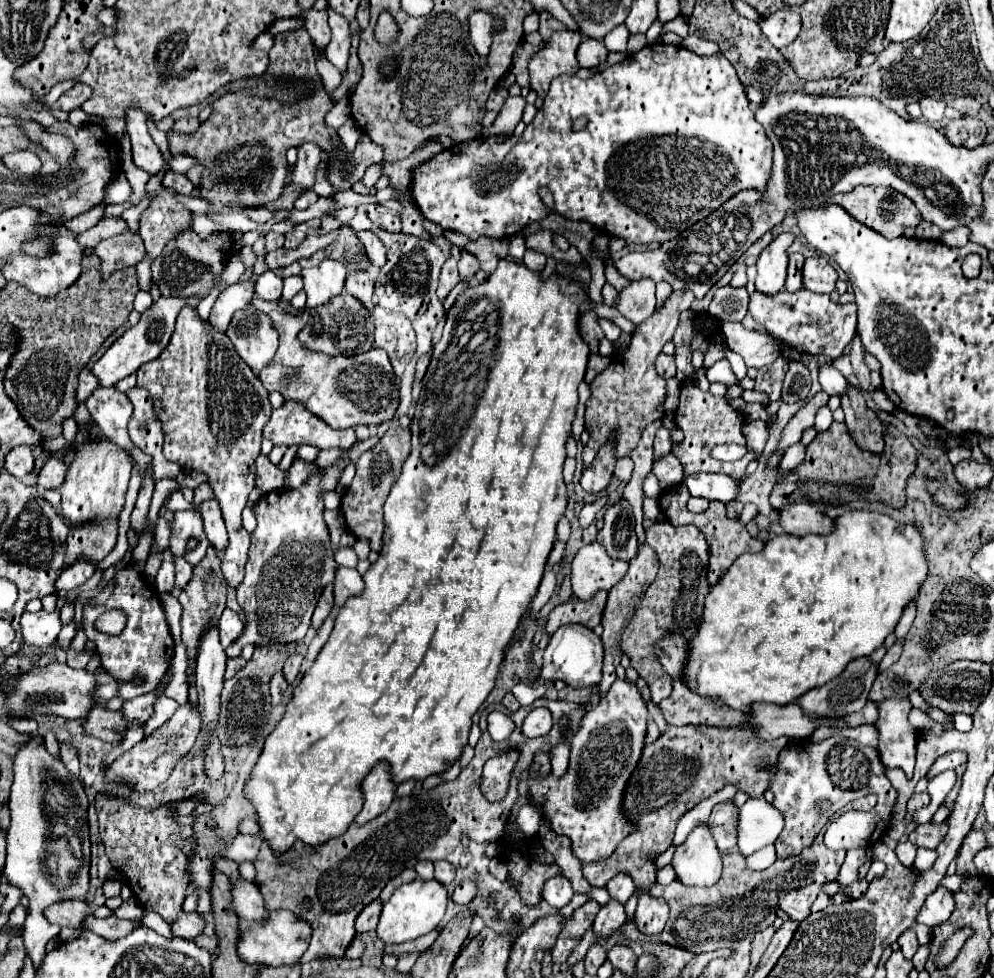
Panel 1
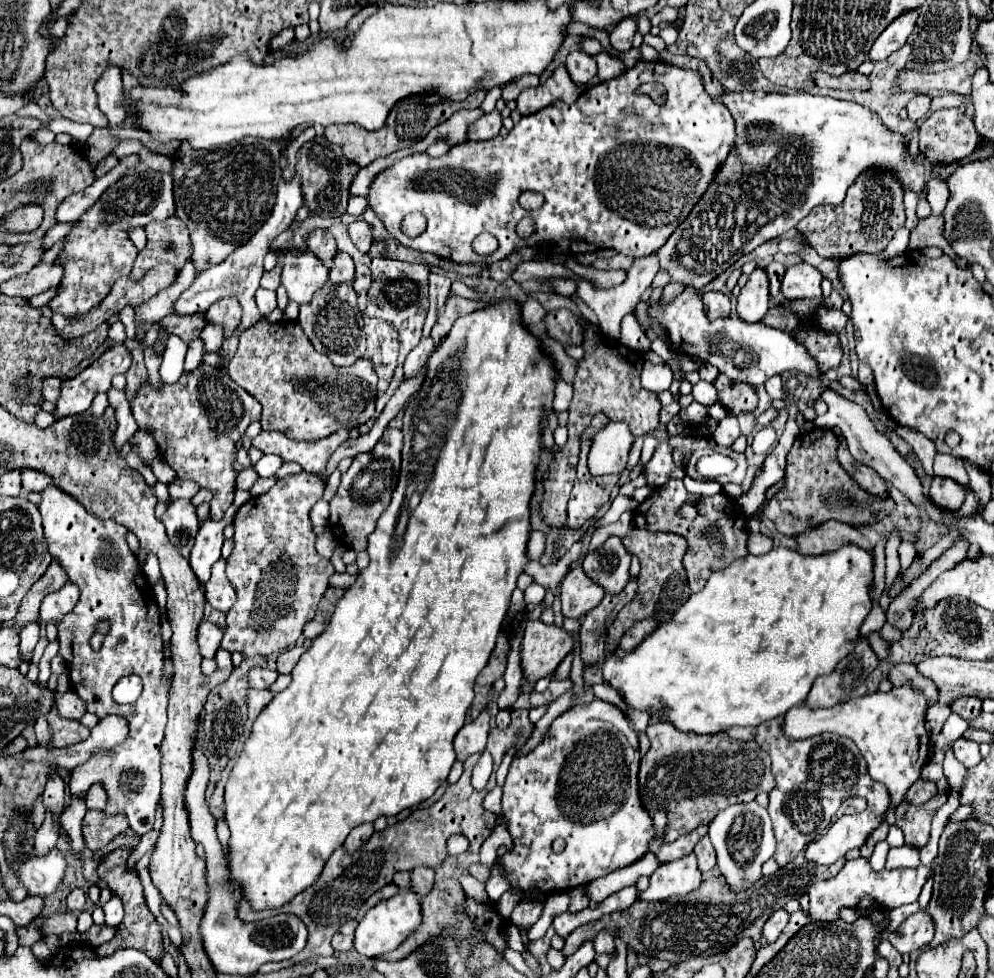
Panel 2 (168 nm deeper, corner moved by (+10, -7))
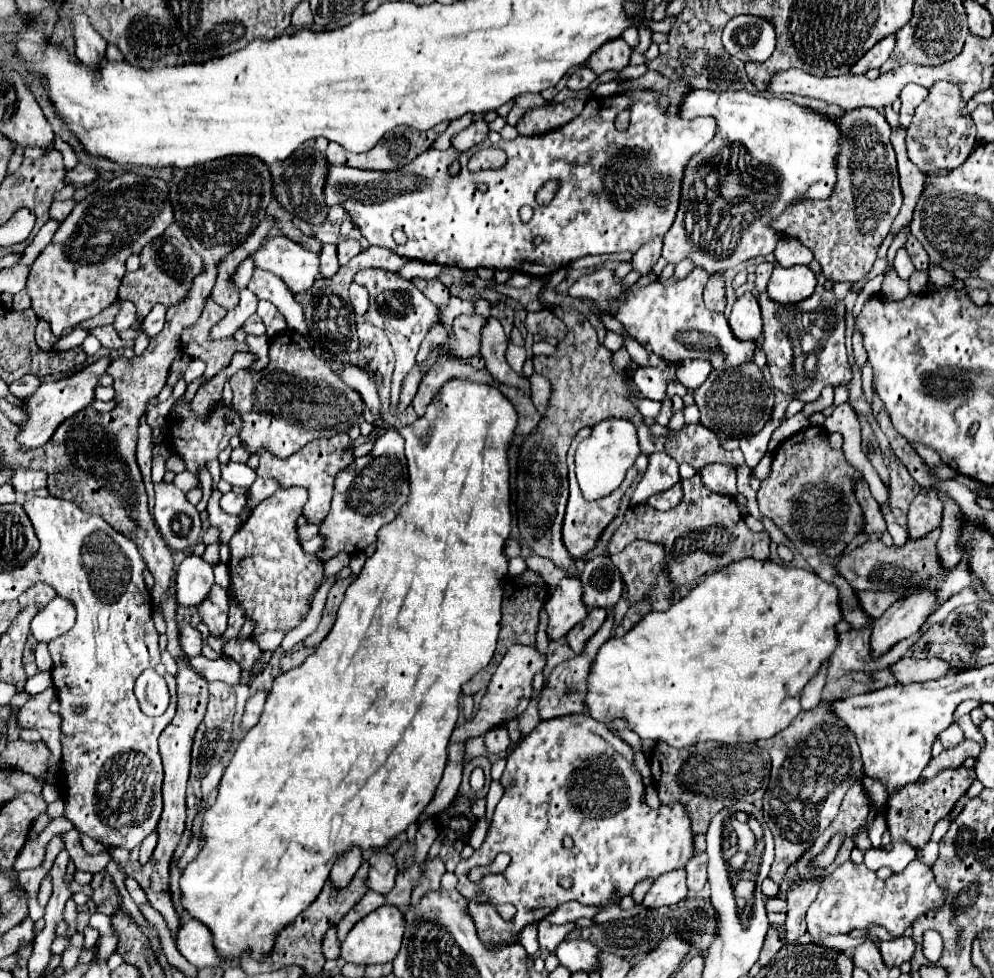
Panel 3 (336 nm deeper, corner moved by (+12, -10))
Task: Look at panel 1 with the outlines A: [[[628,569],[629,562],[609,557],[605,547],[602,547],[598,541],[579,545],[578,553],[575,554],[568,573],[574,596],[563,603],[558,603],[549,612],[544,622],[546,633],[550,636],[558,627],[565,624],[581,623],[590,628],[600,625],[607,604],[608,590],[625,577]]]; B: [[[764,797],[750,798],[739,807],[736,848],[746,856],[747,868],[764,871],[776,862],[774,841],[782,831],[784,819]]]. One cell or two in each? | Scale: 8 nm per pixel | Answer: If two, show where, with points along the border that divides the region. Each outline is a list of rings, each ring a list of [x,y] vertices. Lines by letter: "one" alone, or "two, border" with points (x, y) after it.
A: two, border (607, 590), (600, 589), (593, 596), (585, 599), (574, 596)
B: two, border (773, 844), (763, 846), (746, 856)

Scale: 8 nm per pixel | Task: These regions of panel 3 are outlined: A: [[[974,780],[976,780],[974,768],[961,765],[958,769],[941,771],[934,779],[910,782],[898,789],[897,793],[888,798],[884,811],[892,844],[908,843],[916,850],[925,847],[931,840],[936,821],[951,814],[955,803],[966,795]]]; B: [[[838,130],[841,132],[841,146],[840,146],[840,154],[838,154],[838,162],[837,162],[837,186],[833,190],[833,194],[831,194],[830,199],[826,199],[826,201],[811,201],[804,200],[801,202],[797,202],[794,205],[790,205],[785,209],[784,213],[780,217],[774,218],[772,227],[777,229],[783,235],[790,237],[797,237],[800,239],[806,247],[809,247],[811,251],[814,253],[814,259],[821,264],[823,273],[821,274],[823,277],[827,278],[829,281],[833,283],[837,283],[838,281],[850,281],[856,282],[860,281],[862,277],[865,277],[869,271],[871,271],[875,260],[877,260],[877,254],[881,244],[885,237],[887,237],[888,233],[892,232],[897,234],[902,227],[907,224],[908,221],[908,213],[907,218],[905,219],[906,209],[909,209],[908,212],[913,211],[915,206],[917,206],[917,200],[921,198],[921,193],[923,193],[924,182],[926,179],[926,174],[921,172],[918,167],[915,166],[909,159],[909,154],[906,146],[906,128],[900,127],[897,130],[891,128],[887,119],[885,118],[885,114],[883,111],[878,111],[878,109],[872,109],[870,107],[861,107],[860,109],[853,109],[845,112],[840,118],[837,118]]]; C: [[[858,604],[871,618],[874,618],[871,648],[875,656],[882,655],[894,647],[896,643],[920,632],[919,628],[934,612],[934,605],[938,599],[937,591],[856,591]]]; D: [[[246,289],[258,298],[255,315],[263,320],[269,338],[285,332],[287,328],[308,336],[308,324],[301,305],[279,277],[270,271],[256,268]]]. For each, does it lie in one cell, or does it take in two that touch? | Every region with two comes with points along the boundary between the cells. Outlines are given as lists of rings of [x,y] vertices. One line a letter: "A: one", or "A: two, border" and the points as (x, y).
A: one
B: two, border (893, 129), (889, 139), (895, 153), (902, 202), (891, 225), (891, 231)
C: two, border (909, 591), (892, 604), (874, 620)
D: two, border (258, 300), (268, 300), (285, 319), (288, 327)

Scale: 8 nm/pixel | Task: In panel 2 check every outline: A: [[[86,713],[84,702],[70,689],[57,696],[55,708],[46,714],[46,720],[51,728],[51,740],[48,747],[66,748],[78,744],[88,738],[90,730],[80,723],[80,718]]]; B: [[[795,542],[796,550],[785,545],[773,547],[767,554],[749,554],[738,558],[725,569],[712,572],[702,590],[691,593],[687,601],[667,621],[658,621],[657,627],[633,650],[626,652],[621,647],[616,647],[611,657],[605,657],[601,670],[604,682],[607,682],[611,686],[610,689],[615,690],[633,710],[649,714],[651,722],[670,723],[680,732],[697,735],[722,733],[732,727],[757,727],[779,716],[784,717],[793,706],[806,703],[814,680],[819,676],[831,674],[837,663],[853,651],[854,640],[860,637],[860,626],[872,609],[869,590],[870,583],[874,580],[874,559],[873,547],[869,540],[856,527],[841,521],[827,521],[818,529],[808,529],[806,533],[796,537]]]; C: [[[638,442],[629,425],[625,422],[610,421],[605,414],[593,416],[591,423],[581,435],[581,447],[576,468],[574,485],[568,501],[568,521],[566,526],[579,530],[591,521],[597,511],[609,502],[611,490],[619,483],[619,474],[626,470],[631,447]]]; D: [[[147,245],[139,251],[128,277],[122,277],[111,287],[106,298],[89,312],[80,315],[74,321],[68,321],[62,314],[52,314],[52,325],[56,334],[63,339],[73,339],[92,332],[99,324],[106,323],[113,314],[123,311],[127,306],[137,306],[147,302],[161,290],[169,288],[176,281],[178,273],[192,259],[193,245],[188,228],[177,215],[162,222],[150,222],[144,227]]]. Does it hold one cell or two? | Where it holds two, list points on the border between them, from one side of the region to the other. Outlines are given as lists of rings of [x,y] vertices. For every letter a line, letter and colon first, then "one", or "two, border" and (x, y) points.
A: two, border (55, 707), (61, 717), (79, 720)
B: two, border (795, 550), (805, 556), (820, 556), (853, 544), (871, 553)
C: two, border (610, 421), (591, 438), (587, 449), (586, 468), (592, 476), (618, 475)
D: two, border (177, 273), (174, 267), (165, 261), (151, 267), (136, 281), (127, 277)

